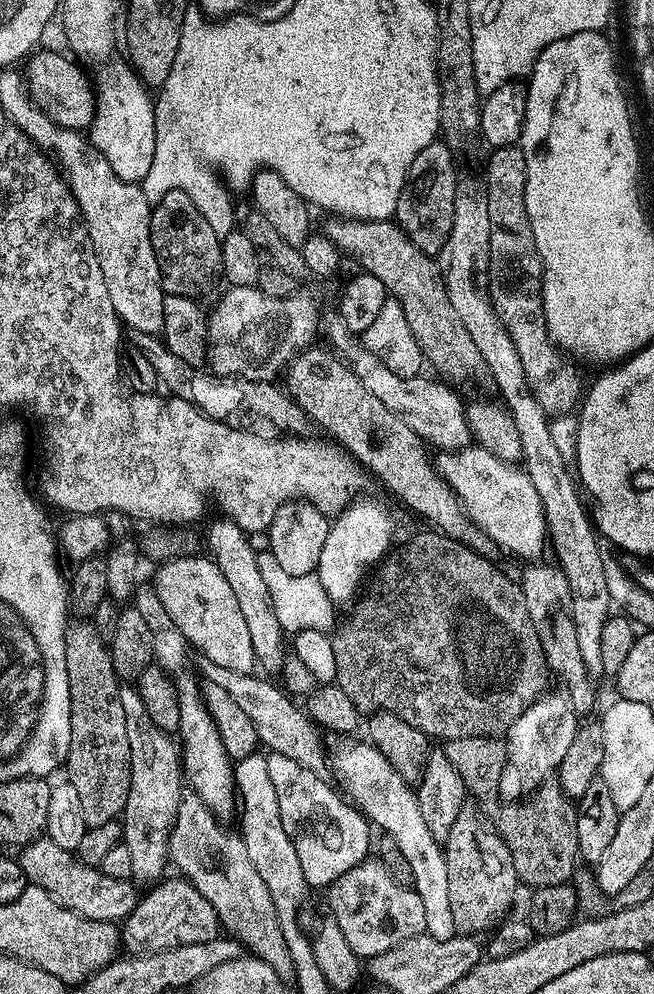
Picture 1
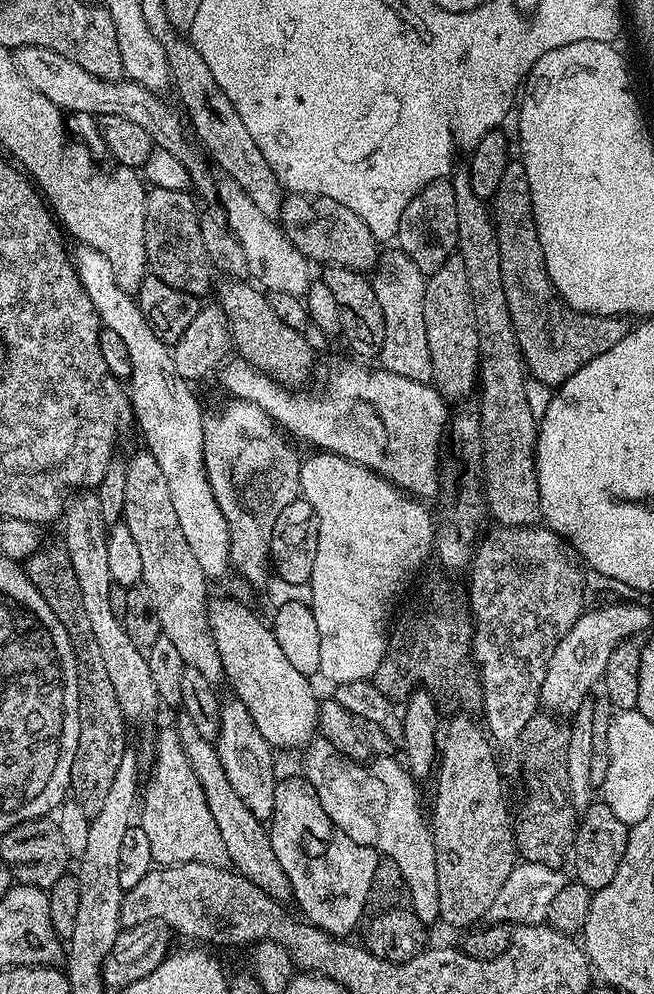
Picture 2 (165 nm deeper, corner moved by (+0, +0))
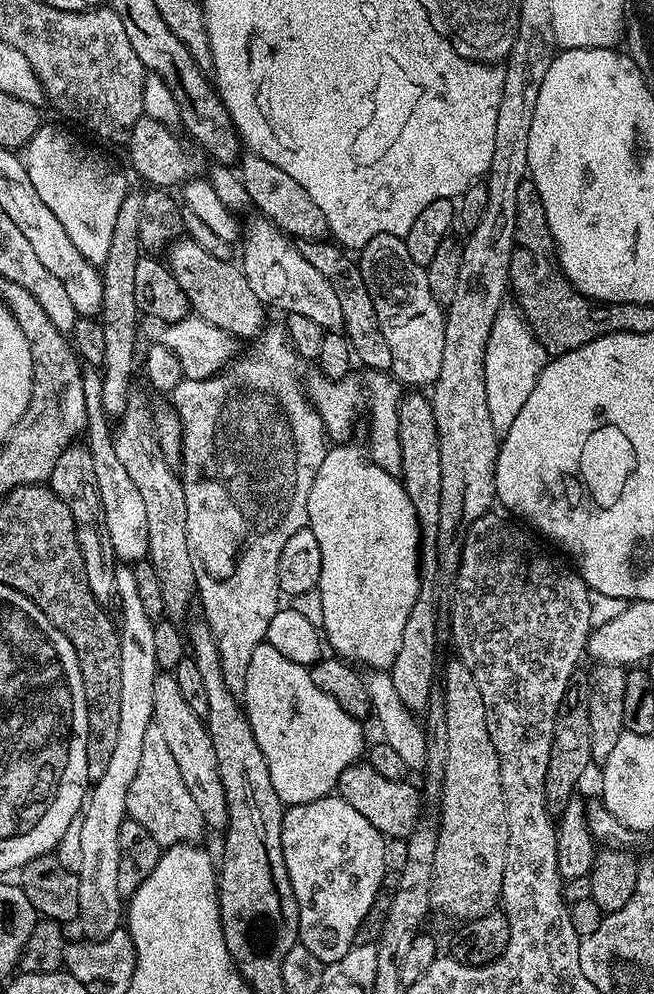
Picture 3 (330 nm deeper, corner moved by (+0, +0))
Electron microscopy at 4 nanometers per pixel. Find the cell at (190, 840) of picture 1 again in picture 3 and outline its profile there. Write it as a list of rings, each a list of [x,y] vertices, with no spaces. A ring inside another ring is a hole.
[[[155,723],[148,727],[142,738],[142,758],[139,759],[138,772],[130,782],[126,806],[128,816],[146,826],[146,830],[150,830],[150,838],[154,838],[161,849],[199,841],[199,836],[206,832],[202,813],[194,799],[190,798],[182,775],[178,772],[177,763],[166,746],[165,737]]]

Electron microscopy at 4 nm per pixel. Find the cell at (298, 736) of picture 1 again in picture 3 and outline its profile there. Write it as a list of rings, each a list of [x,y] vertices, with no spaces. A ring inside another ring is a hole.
[[[136,398],[129,399],[128,409],[123,416],[119,417],[114,428],[112,438],[114,454],[122,462],[122,467],[129,472],[134,486],[138,486],[138,494],[142,494],[142,503],[146,506],[146,530],[148,531],[148,561],[154,566],[158,574],[158,582],[162,586],[162,598],[164,599],[164,612],[169,617],[180,618],[188,608],[188,603],[193,603],[196,592],[196,579],[192,573],[192,563],[190,554],[186,546],[186,498],[184,497],[184,487],[180,485],[179,475],[174,471],[173,465],[168,463],[168,459],[162,454],[162,450],[156,441],[156,430],[153,417],[148,416],[148,412],[136,401]]]

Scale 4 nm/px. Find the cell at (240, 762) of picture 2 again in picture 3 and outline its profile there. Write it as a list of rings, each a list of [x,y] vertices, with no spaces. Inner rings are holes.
[[[269,323],[259,337],[258,343],[260,343],[260,352],[254,353],[253,356],[242,357],[243,355],[241,355],[239,358],[233,359],[227,370],[218,372],[205,380],[181,379],[180,385],[173,388],[170,393],[173,404],[171,407],[174,409],[176,417],[180,419],[178,475],[186,498],[186,546],[190,554],[192,573],[196,579],[198,604],[200,600],[200,608],[204,611],[203,623],[207,624],[218,648],[222,682],[226,682],[230,691],[237,694],[243,693],[246,686],[246,670],[250,667],[250,654],[254,652],[254,646],[265,641],[270,622],[276,611],[282,606],[282,593],[278,582],[278,558],[286,538],[307,525],[308,495],[312,485],[312,473],[322,464],[322,458],[326,451],[324,423],[308,400],[305,385],[296,377],[296,372],[292,368],[293,362],[296,362],[296,356],[283,327],[279,323]]]

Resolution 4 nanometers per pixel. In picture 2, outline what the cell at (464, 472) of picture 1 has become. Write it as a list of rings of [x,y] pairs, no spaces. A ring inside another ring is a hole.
[[[232,358],[227,361],[219,369],[218,377],[220,376],[220,384],[228,391],[229,397],[245,400],[246,402],[254,402],[254,406],[262,406],[262,410],[266,410],[266,414],[271,420],[276,421],[291,437],[297,441],[305,440],[308,444],[313,444],[313,449],[320,452],[330,452],[334,456],[341,456],[355,464],[361,464],[363,468],[368,468],[371,472],[376,473],[377,476],[384,477],[385,480],[392,481],[393,484],[399,486],[403,491],[411,494],[416,498],[425,498],[424,496],[432,496],[436,492],[436,471],[440,468],[440,435],[445,435],[446,429],[450,424],[449,405],[446,403],[443,396],[436,391],[431,383],[423,384],[422,382],[414,382],[410,378],[402,378],[393,372],[386,372],[377,370],[375,372],[372,368],[363,368],[363,363],[352,362],[356,364],[340,364],[328,376],[328,381],[324,384],[324,389],[315,396],[312,392],[300,392],[304,390],[293,390],[291,387],[279,384],[274,378],[270,378],[262,370],[258,370],[254,366],[250,366],[250,362],[239,358]]]

